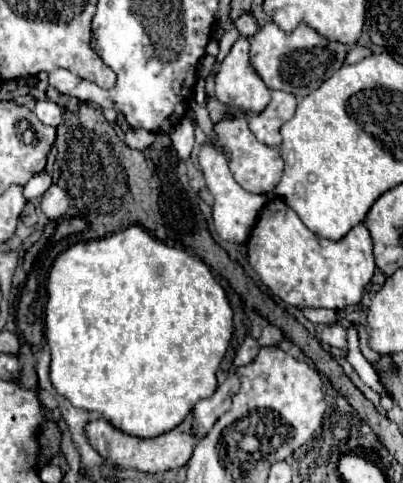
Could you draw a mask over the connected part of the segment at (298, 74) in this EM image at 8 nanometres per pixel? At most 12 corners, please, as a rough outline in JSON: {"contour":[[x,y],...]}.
{"contour":[[268,20],[250,62],[270,90],[298,98],[344,66],[346,44],[308,24]]}

